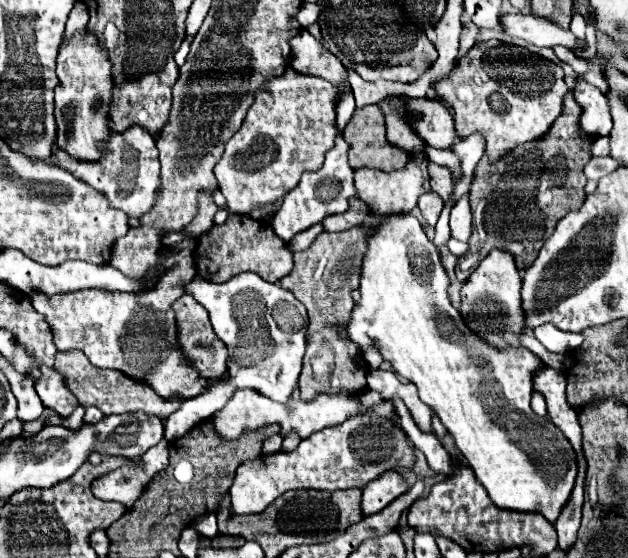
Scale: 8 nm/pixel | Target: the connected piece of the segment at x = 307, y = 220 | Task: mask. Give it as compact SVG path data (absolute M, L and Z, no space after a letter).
M342 138L336 140L336 146L332 148L332 152L328 152L324 166L318 172L302 174L298 186L292 192L288 192L288 196L284 196L280 210L272 220L274 232L284 242L290 242L290 238L294 238L298 232L304 232L310 226L322 222L326 214L338 214L348 208L348 198L354 196L356 192L354 192L354 178L352 178L352 168L348 166L346 152L348 152L348 144Z

